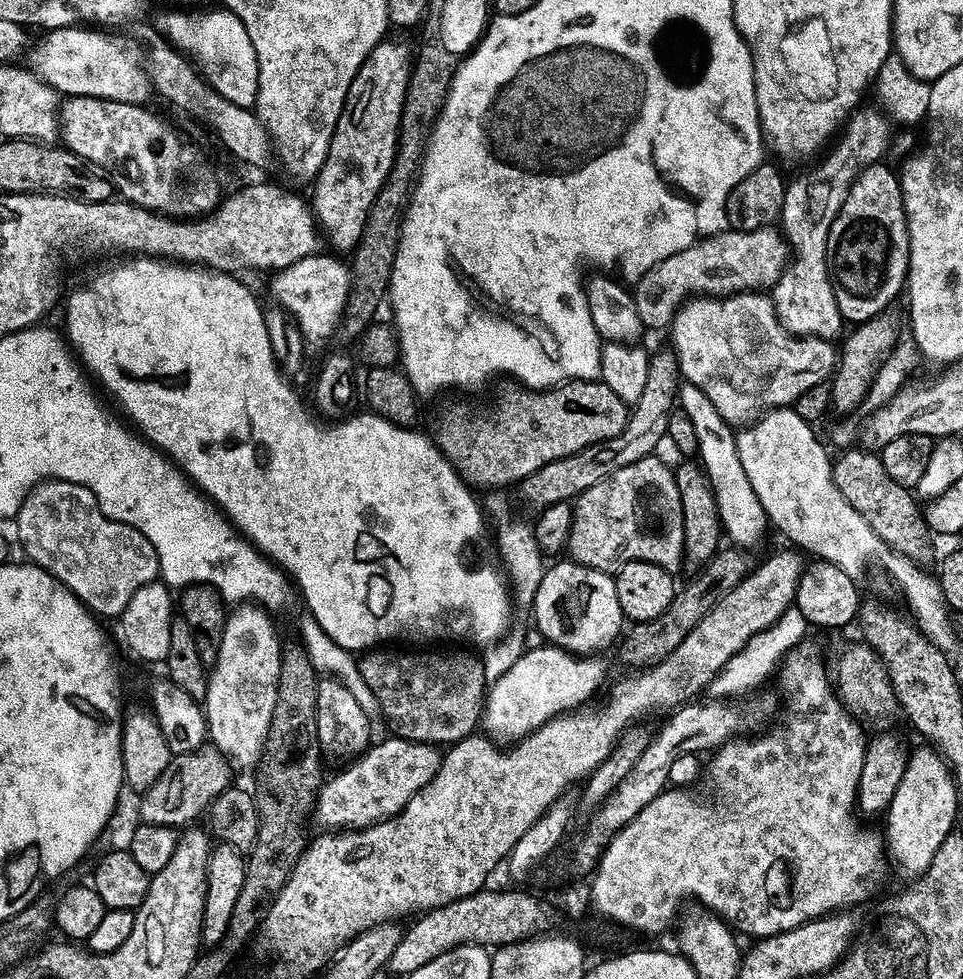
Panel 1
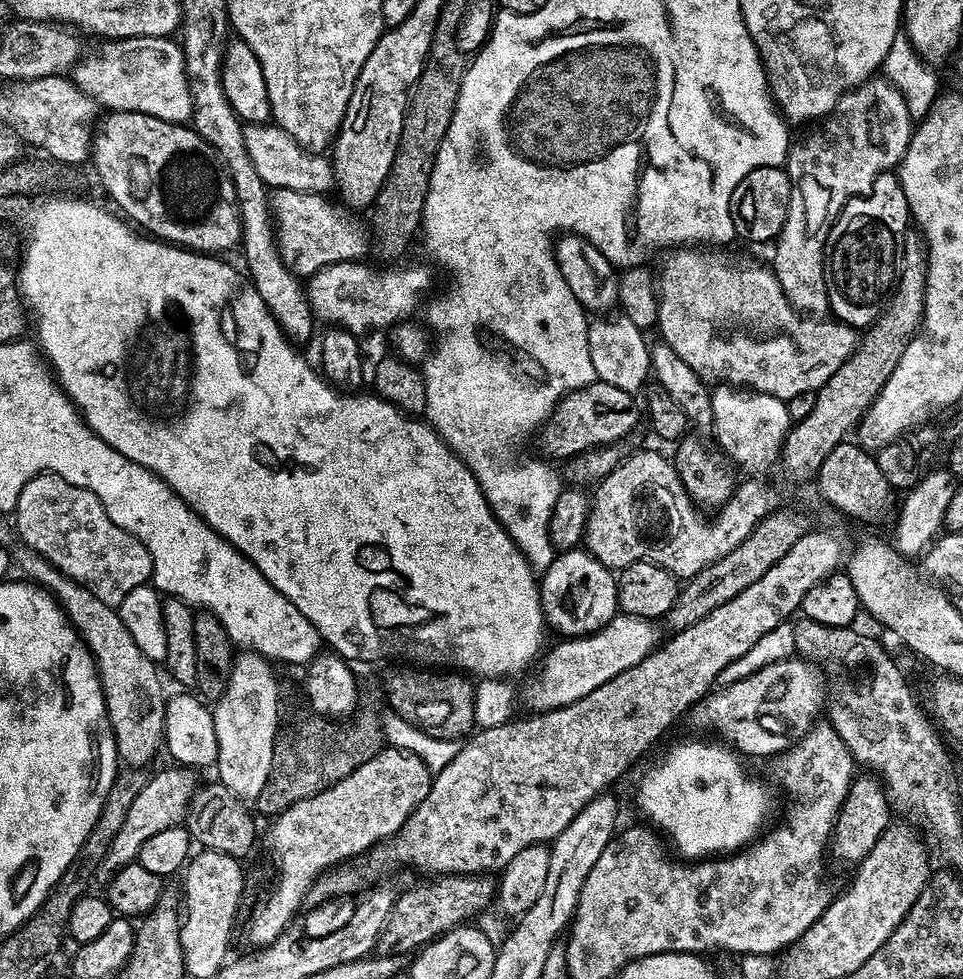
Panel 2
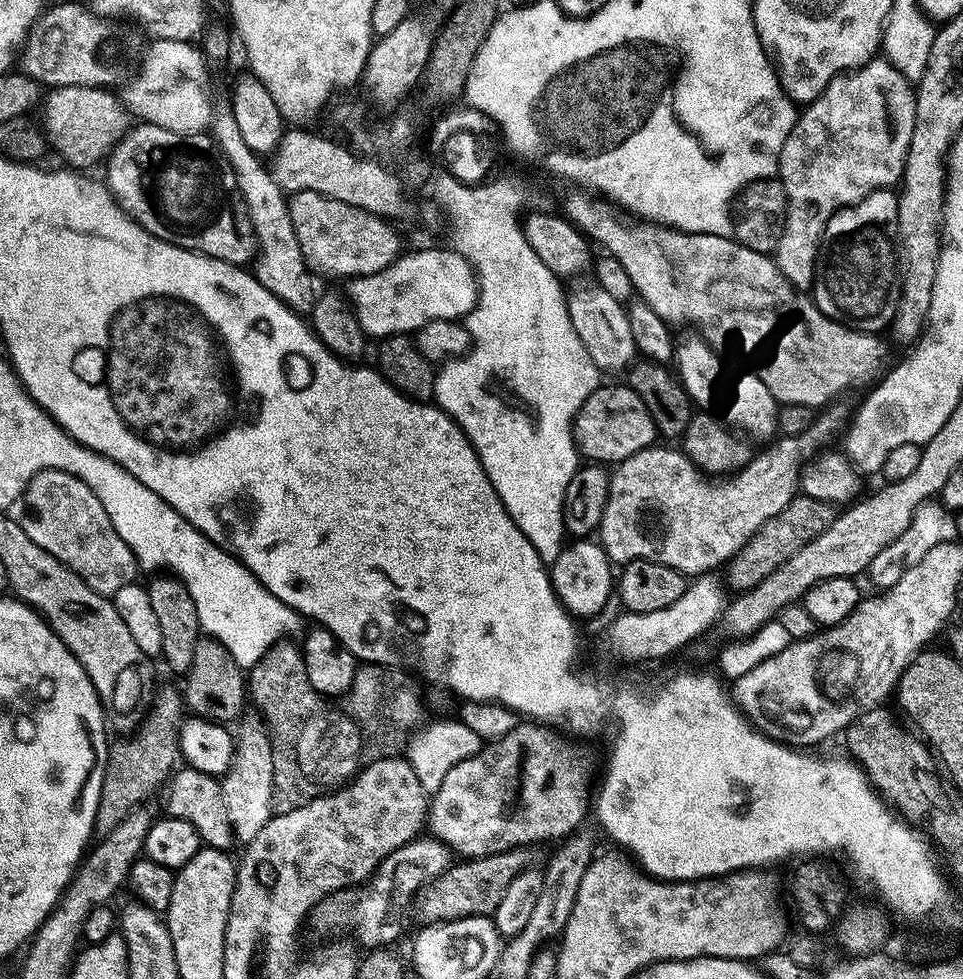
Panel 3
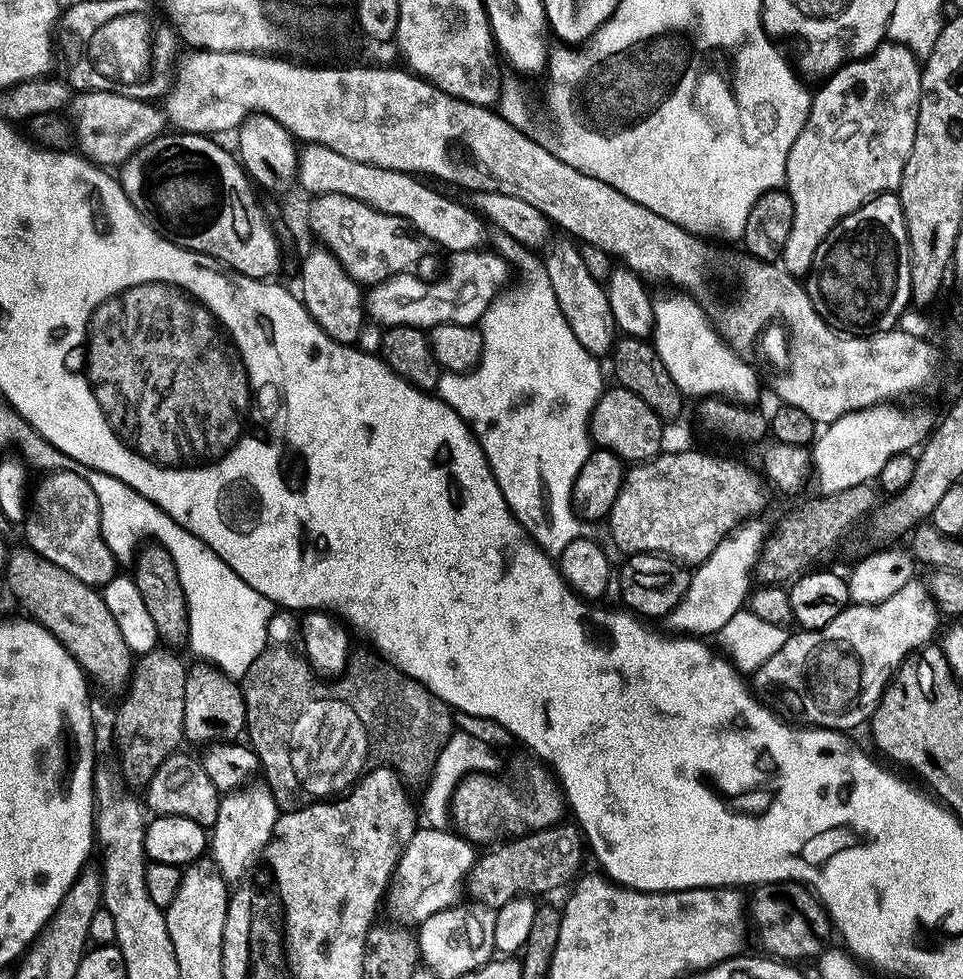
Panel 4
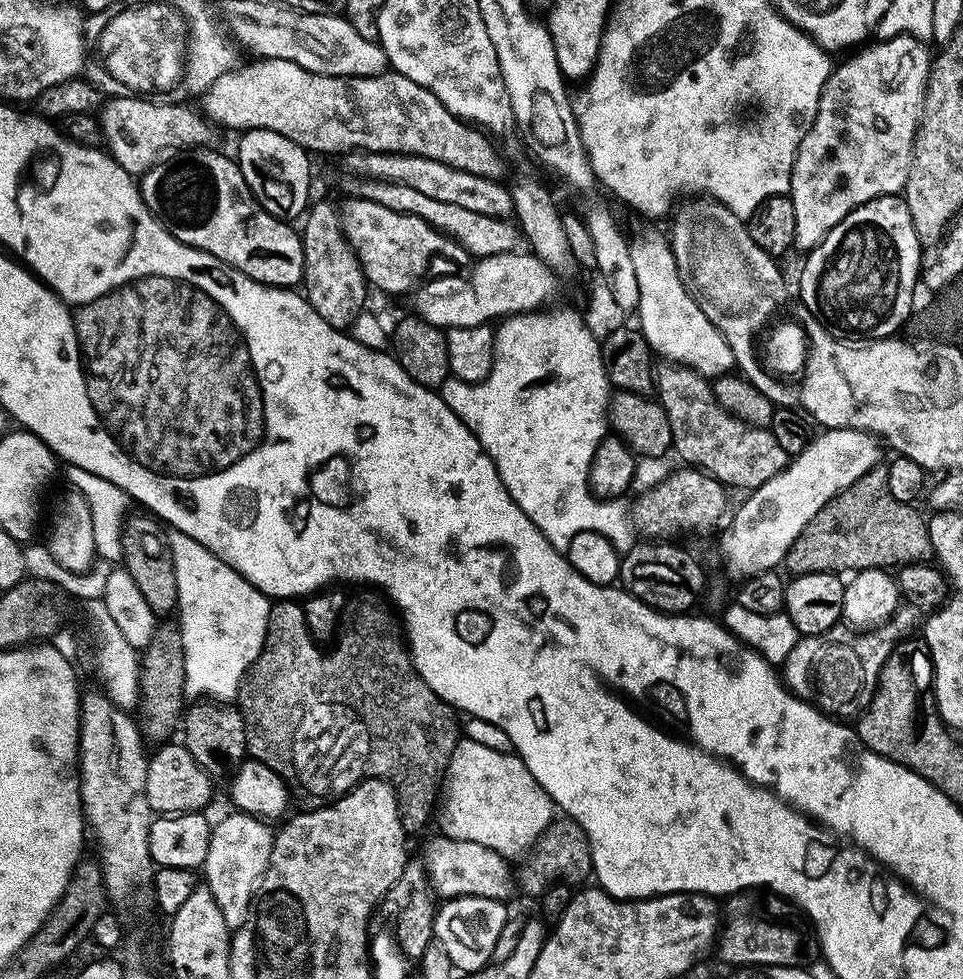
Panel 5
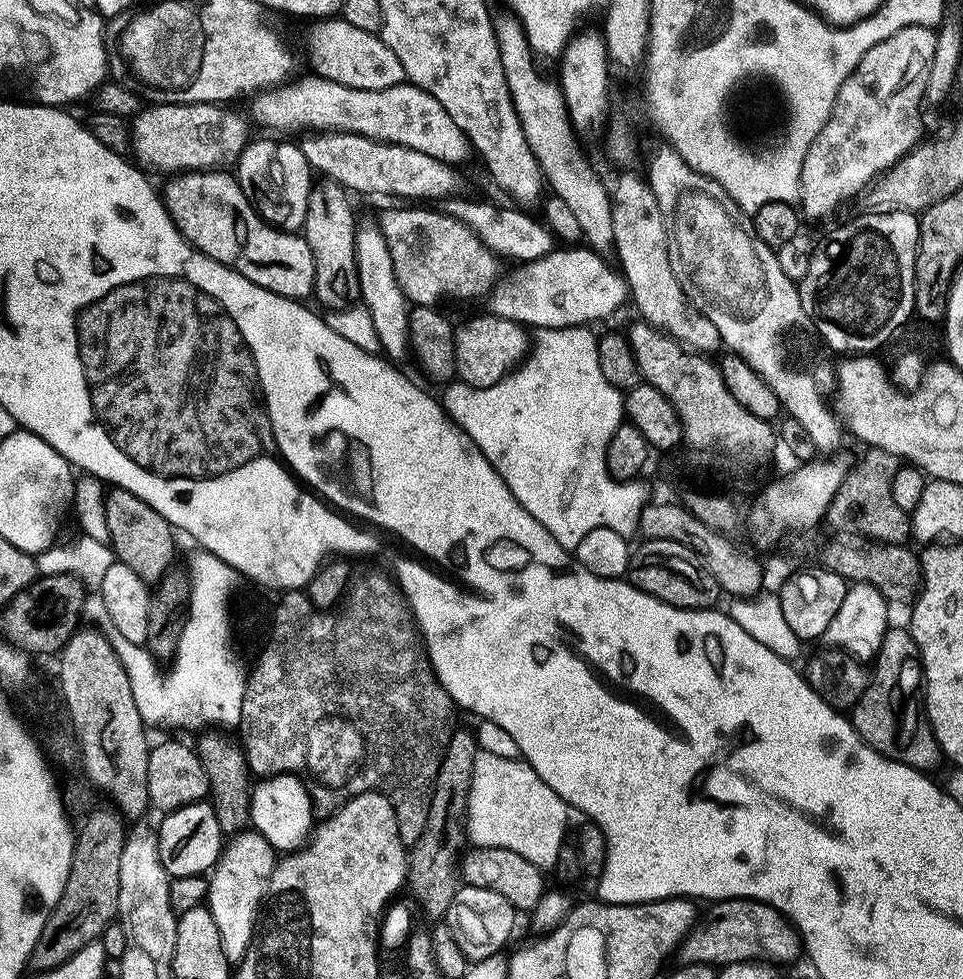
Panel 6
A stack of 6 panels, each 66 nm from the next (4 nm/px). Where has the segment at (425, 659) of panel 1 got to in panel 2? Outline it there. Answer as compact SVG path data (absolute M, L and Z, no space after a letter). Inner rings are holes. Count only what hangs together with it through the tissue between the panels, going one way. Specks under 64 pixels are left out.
M408 666L401 668L404 669L394 673L388 680L391 711L401 716L413 728L419 728L420 731L439 740L460 742L473 735L477 727L475 718L477 685L467 675L456 670L413 670Z

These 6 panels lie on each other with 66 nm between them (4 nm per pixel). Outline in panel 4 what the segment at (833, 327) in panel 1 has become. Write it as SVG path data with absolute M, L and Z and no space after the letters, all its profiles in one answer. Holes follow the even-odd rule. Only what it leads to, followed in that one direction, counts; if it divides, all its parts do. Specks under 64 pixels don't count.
M885 42L879 50L864 60L850 64L827 77L824 89L812 97L812 113L788 159L786 191L794 202L794 230L790 230L790 242L782 264L786 271L797 278L807 277L818 254L818 246L846 217L875 200L899 189L910 150L914 150L914 138L918 130L918 110L922 98L922 64L909 48L901 44Z

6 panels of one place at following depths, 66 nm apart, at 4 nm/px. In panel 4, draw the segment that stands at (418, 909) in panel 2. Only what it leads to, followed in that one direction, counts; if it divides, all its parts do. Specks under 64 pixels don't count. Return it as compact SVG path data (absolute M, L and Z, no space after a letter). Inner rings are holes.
M561 822L552 828L544 828L541 832L530 832L509 840L512 840L509 844L501 843L501 848L493 856L483 855L469 873L466 892L475 903L499 910L519 897L544 898L551 892L567 889L581 875L580 867L584 864L584 852L586 856L586 837L575 823Z

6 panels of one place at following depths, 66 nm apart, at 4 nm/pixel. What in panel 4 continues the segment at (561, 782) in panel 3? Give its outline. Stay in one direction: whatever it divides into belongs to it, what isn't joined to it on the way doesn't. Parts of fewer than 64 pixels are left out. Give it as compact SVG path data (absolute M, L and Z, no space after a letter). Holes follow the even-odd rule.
M539 767L526 769L524 780L495 780L497 777L492 774L465 776L464 781L456 787L456 793L452 799L451 819L454 821L455 831L472 844L482 846L490 843L491 840L499 841L501 839L499 836L503 832L512 832L508 834L541 832L544 828L552 828L555 824L561 823L566 816L564 790L560 787L559 779L547 767Z

